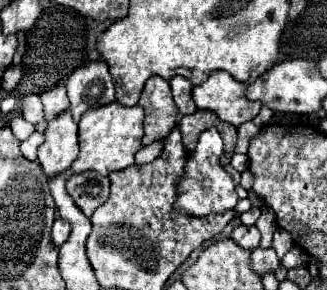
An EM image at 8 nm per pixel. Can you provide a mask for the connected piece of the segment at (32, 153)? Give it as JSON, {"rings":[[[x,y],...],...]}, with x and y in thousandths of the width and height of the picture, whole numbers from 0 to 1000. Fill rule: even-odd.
{"rings":[[[119,452],[95,459],[95,466],[64,493],[64,528],[70,528],[89,555],[113,555],[113,507],[119,507],[131,486],[138,486],[131,459],[119,459]]]}

